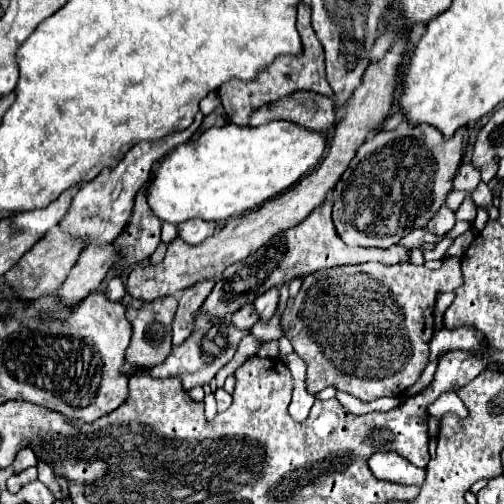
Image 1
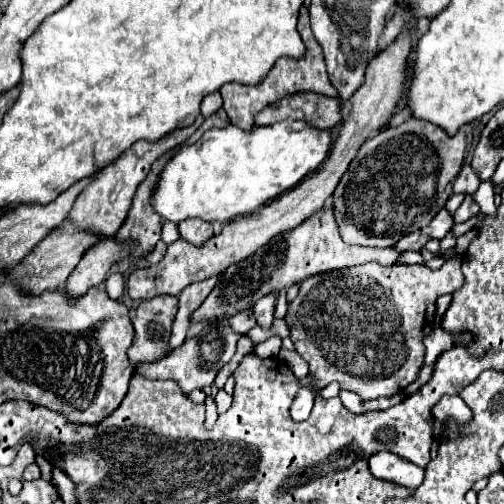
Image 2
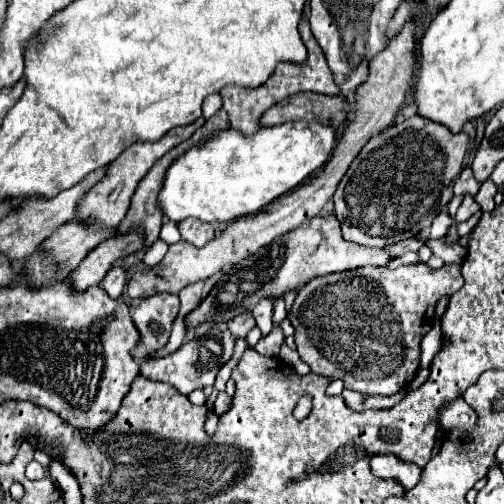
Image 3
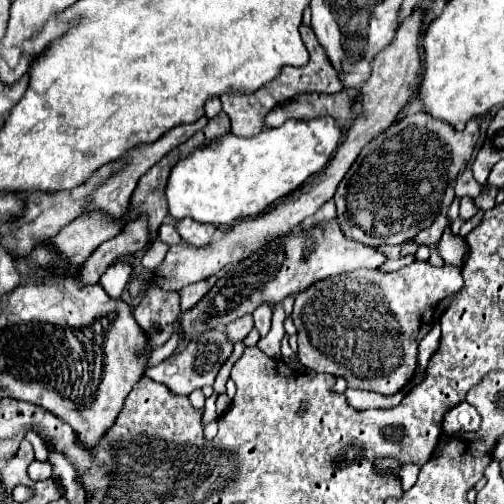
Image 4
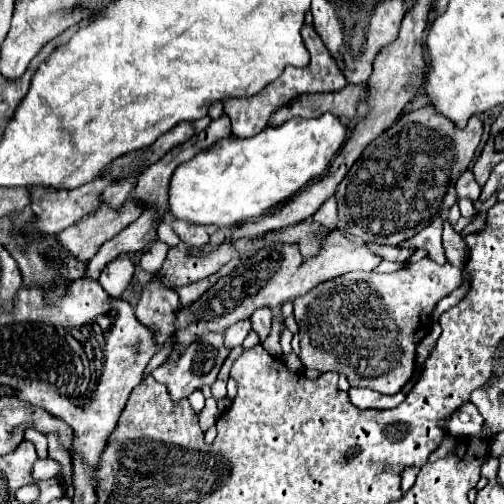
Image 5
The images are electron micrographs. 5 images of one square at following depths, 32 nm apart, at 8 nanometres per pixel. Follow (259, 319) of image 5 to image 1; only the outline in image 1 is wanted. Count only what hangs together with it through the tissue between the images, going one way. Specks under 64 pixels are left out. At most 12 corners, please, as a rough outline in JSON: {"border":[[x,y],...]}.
{"border":[[278,290],[264,292],[254,304],[266,322],[276,314]]}

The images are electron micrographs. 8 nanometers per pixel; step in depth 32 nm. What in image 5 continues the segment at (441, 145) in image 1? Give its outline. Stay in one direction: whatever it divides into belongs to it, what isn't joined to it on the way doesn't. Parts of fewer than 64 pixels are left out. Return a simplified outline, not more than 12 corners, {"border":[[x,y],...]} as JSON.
{"border":[[400,116],[336,190],[338,228],[400,244],[458,202],[484,124]]}

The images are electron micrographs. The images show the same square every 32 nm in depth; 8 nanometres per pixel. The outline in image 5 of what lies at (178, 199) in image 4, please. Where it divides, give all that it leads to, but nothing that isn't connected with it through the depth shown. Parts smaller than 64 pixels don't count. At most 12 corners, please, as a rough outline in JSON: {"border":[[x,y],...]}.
{"border":[[292,118],[180,164],[170,212],[236,226],[320,178],[350,128]]}

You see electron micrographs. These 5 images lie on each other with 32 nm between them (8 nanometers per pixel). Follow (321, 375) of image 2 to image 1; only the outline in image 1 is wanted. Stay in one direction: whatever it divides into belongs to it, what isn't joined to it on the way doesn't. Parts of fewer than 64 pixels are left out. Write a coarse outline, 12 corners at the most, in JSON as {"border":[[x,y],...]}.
{"border":[[437,270],[306,276],[280,320],[308,392],[402,394],[426,366]]}

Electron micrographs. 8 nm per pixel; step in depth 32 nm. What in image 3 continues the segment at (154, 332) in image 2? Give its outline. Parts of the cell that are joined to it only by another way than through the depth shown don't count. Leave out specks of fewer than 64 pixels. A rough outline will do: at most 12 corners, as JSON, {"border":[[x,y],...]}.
{"border":[[158,292],[132,312],[136,360],[162,348],[178,316],[178,296]]}

